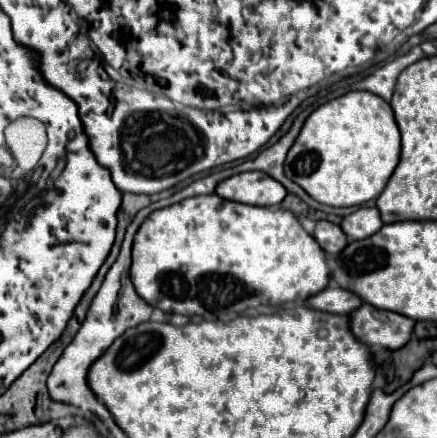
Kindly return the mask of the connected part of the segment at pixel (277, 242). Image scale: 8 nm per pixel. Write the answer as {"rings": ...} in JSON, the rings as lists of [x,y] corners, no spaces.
{"rings":[[[217,194],[187,198],[179,204],[155,210],[135,234],[131,280],[141,298],[163,312],[203,316],[205,320],[229,322],[247,308],[279,306],[295,298],[309,298],[321,292],[329,280],[323,250],[303,230],[299,220],[281,208],[245,206],[223,200]]]}

